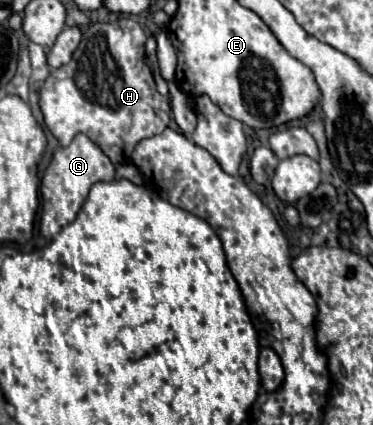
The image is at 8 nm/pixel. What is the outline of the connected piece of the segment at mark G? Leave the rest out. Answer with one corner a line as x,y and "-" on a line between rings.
80,133
74,137
74,141
68,147
58,147
54,151
48,169
42,175
42,185
40,185
40,193
42,193
40,233
46,237
46,241
51,242
54,234
76,219
76,213
80,211
94,183
112,181
112,179
114,179
112,161
86,135

